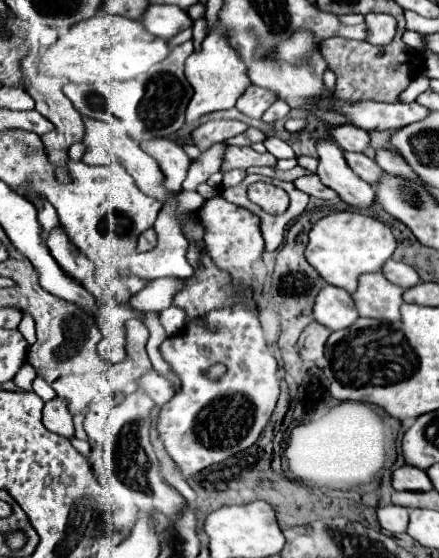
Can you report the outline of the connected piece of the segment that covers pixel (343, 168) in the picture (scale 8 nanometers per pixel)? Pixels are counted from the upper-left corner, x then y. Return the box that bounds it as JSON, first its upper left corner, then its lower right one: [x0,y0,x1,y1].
[317,138,375,208]

